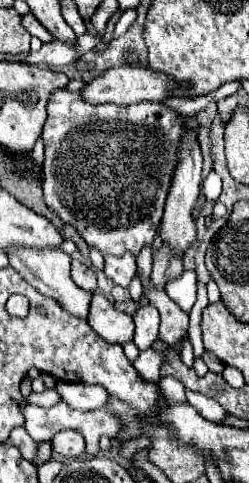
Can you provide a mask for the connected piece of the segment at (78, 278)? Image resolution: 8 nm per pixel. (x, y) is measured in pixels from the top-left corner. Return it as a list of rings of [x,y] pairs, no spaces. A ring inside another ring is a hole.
[[[72,260],[72,280],[82,286],[84,290],[88,292],[94,292],[96,290],[96,276],[94,276],[94,270],[84,266],[80,260]]]

